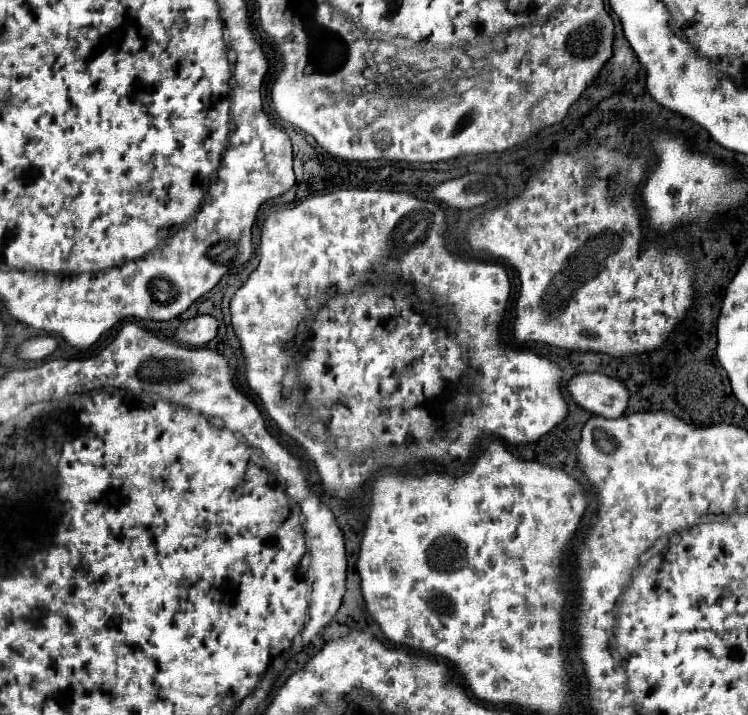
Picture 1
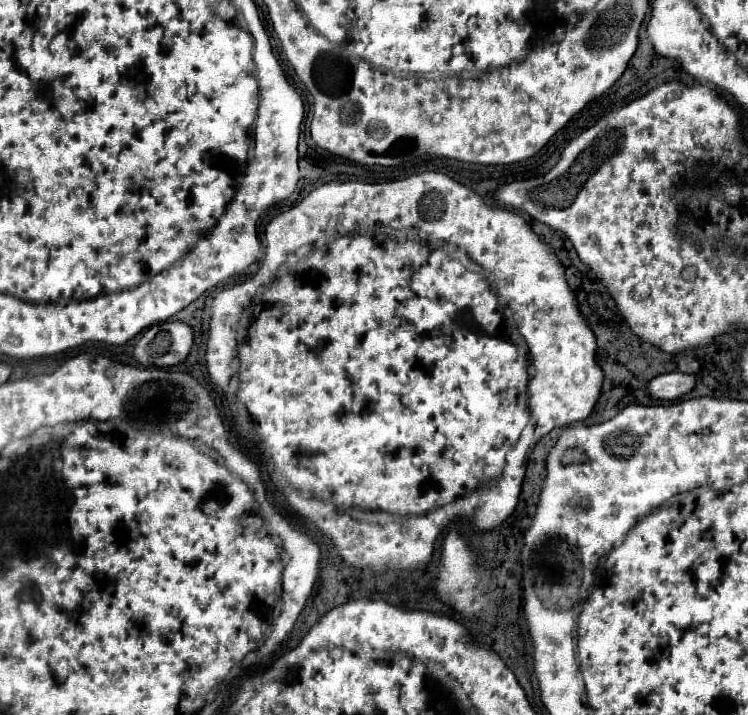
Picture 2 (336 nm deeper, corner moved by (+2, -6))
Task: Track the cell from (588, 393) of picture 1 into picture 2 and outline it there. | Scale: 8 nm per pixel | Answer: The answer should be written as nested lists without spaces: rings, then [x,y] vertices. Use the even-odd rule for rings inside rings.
[[[667,373],[659,375],[653,381],[647,383],[647,393],[653,399],[665,399],[665,401],[675,401],[683,395],[687,395],[697,383],[695,375],[687,373]]]

